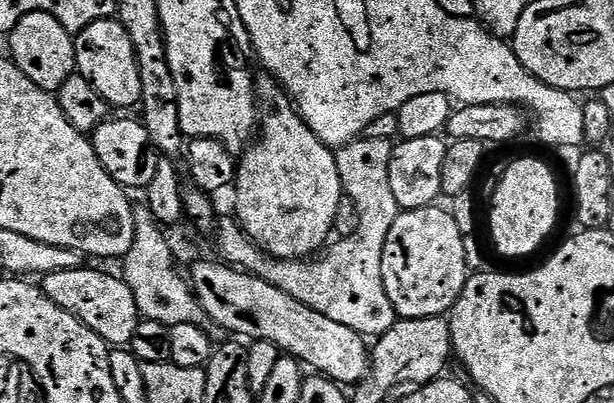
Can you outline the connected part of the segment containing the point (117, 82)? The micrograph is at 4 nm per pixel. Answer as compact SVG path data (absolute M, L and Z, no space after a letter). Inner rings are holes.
M109 19L90 23L80 33L75 34L76 43L76 72L82 74L94 88L100 92L102 99L108 101L109 106L118 108L120 111L128 111L131 105L140 105L142 95L142 79L138 79L138 59L134 55L134 43L130 43L130 35L126 35L126 27L122 27L119 19Z

